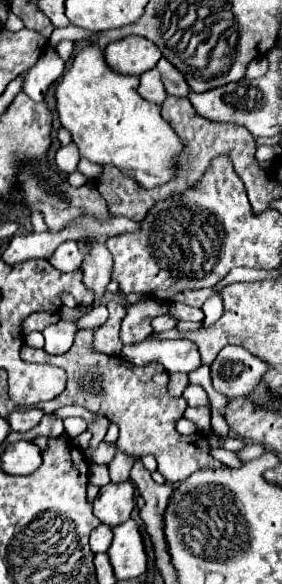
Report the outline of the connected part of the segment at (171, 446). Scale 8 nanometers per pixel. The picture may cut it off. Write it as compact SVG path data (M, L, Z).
M82 330L76 334L72 348L62 356L50 356L42 348L32 348L22 344L20 358L24 362L40 362L40 364L54 364L66 370L68 384L66 389L54 400L42 402L44 412L54 412L68 404L84 406L92 412L106 414L112 422L118 424L118 450L128 456L144 456L152 454L158 460L158 472L166 478L166 482L176 484L186 480L190 474L206 468L222 468L224 464L218 462L210 454L210 444L206 434L200 432L192 436L182 436L176 432L174 424L183 417L188 406L183 397L170 398L166 392L168 372L162 364L148 364L136 366L126 362L120 356L106 356L92 350L92 330Z

